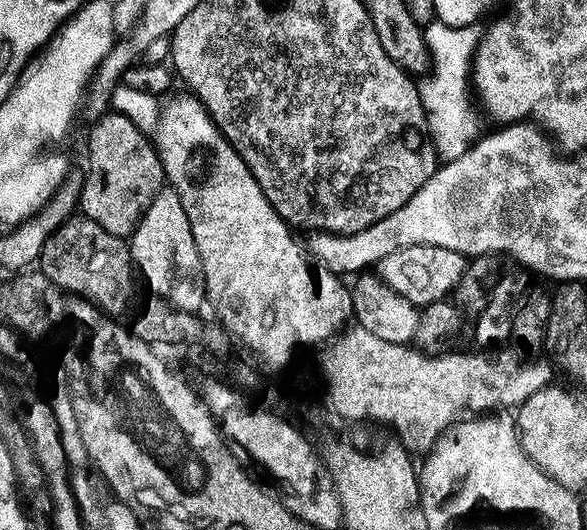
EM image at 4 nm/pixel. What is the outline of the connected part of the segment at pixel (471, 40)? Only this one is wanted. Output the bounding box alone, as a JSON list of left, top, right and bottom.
[419,21,482,164]

